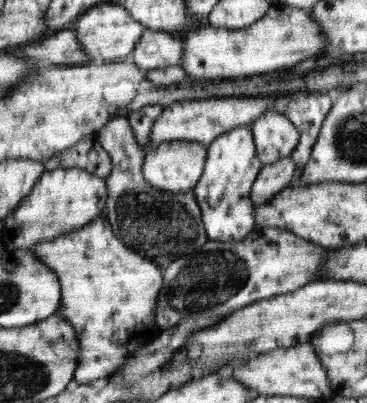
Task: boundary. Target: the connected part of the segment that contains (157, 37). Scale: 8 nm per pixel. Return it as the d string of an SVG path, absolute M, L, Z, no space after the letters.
M145 29L134 52L134 64L142 70L180 66L185 45L179 36Z

